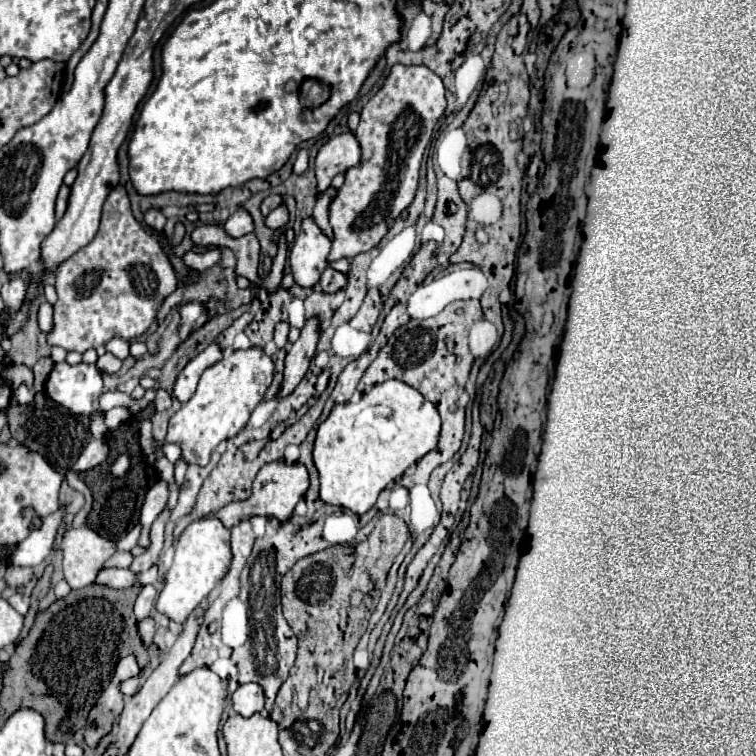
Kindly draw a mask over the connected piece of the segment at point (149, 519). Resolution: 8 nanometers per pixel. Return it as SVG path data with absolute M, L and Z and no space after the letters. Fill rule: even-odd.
M159 481L149 489L145 503L143 503L143 509L141 509L141 535L139 535L139 541L137 541L139 547L147 549L151 545L149 529L151 529L151 523L157 519L157 515L167 505L167 497L169 497L169 489L167 489L165 481Z

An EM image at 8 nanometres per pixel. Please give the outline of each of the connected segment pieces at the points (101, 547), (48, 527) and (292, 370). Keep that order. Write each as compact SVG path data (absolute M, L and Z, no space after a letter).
M79 527L65 531L63 551L63 571L69 587L83 589L95 583L99 567L117 551L117 545L89 527Z
M59 509L57 513L45 517L39 527L35 527L25 541L17 545L13 555L9 557L9 563L15 567L35 567L39 565L53 549L57 531L61 527L65 509Z
M309 317L301 329L299 339L291 345L291 349L285 357L285 373L283 373L283 385L281 385L279 395L287 397L299 385L299 381L305 377L309 363L315 355L319 333L321 333L319 319Z

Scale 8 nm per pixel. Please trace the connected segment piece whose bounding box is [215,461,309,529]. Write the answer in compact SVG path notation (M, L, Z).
M273 461L269 465L265 465L255 481L253 481L253 495L247 501L233 501L229 505L225 505L223 509L215 511L215 517L227 527L231 529L233 525L237 525L241 519L251 517L251 515L265 515L265 517L277 517L279 521L285 521L291 517L297 501L305 495L309 487L309 473L305 469L305 465L301 463L285 463L285 461Z

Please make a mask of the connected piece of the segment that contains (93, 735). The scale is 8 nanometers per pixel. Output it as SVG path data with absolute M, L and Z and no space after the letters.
M111 683L99 697L97 705L91 709L87 719L85 741L89 747L97 747L99 741L113 729L117 717L123 711L123 695L115 683Z

